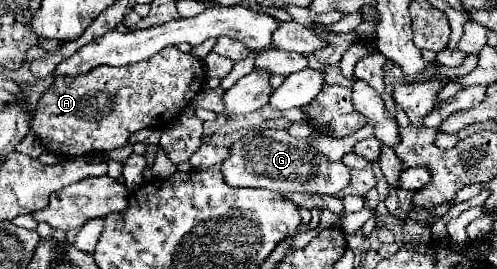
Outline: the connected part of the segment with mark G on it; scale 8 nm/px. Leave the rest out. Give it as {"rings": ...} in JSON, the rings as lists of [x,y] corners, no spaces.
{"rings":[[[254,130],[254,136],[244,136],[230,148],[230,158],[222,164],[222,174],[230,186],[266,188],[272,192],[308,192],[308,194],[338,194],[350,182],[350,168],[342,162],[330,162],[322,152],[314,150],[306,138],[292,138],[286,130]]]}

